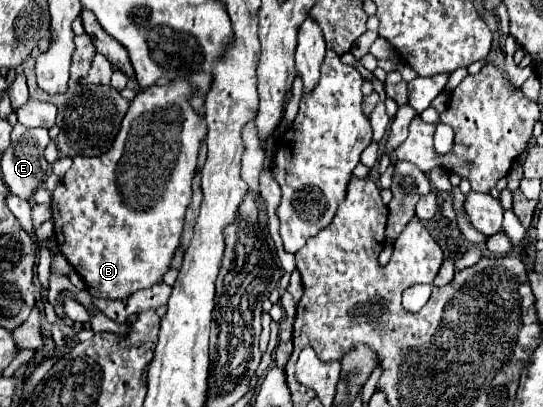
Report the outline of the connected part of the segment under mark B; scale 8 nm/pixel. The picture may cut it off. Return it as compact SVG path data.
M173 80L167 86L151 86L139 92L123 118L113 146L103 156L73 158L73 166L53 192L51 210L57 246L95 298L129 298L137 290L161 282L171 268L181 240L183 216L191 202L191 174L195 174L197 154L207 136L205 118L189 102L193 94L195 90L187 80Z

